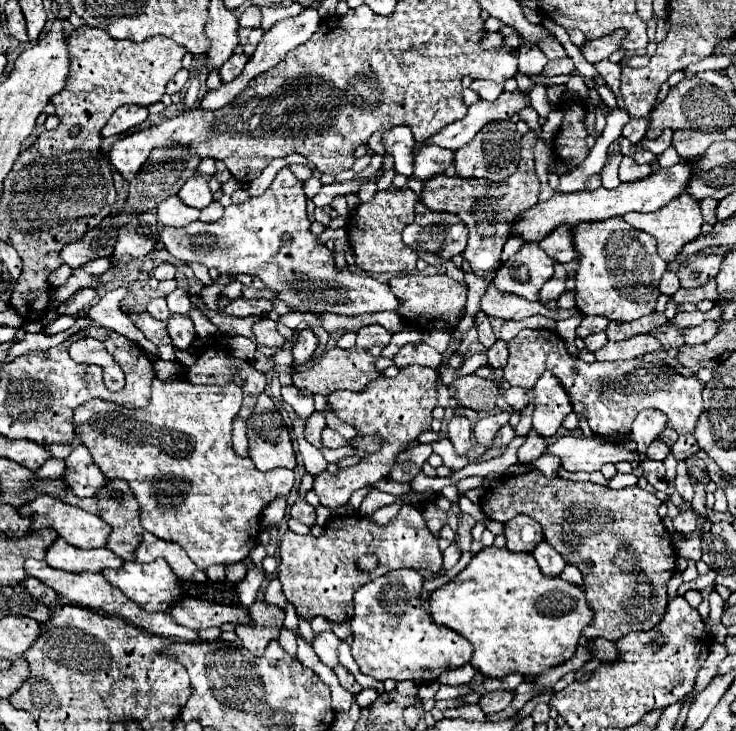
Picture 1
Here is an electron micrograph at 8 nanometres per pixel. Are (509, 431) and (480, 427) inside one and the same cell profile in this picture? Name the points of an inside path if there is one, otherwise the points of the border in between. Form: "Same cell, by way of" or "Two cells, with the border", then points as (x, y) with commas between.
Two cells, with the border (493, 446), (495, 436), (497, 435), (499, 428), (509, 423)

